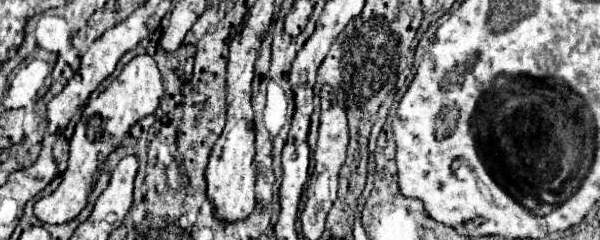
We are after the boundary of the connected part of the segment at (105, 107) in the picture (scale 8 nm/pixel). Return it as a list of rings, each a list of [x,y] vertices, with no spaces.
[[[149,54],[135,56],[111,82],[111,86],[85,106],[81,120],[75,126],[75,134],[71,138],[71,156],[67,170],[61,176],[63,180],[51,196],[45,196],[35,204],[35,216],[45,224],[63,224],[73,220],[87,204],[87,196],[95,186],[101,162],[105,162],[105,158],[121,144],[125,132],[137,120],[153,114],[159,108],[161,98],[163,82],[157,62]]]

